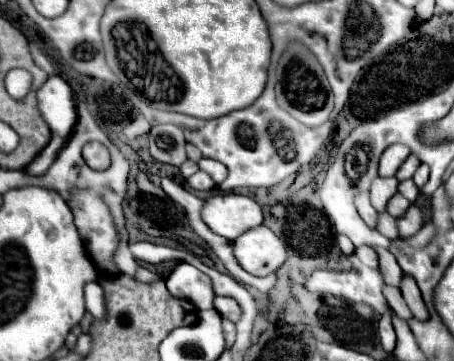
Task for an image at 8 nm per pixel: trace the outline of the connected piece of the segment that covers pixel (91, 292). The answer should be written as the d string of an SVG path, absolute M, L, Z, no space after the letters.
M89 282L85 285L85 305L87 305L87 313L91 313L93 317L105 315L103 291L97 282Z

